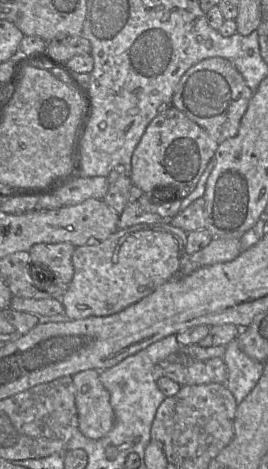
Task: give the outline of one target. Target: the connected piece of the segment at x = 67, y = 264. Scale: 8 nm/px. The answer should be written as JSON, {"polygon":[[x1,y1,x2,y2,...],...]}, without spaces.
{"polygon":[[69,242,34,244,28,251,31,275,37,272,44,286,63,283,67,288,74,274,72,254,75,247]]}

